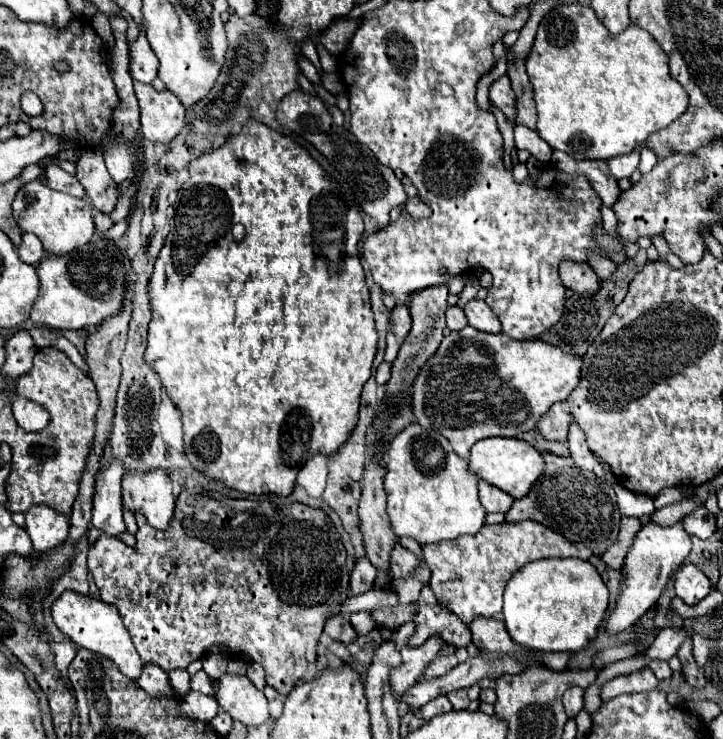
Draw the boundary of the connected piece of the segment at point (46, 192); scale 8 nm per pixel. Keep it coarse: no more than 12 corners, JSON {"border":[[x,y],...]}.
{"border":[[28,182],[14,200],[22,232],[64,256],[90,242],[92,206]]}

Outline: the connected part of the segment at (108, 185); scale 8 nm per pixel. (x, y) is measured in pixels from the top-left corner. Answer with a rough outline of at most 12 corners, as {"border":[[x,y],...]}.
{"border":[[100,150],[84,152],[76,178],[86,198],[110,214],[120,190]]}

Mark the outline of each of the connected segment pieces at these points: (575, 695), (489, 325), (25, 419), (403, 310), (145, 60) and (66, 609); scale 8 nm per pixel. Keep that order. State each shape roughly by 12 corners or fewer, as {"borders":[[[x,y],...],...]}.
{"borders":[[[572,686],[564,692],[566,714],[574,718],[582,708],[584,690]],[[470,300],[464,308],[468,324],[480,332],[502,330],[484,300]],[[12,394],[12,414],[24,430],[37,432],[50,416],[38,402]],[[396,304],[390,314],[390,326],[402,340],[412,328],[406,304]],[[140,34],[130,50],[132,80],[150,84],[158,58]],[[64,592],[54,624],[116,662],[130,680],[142,660],[112,604]]]}

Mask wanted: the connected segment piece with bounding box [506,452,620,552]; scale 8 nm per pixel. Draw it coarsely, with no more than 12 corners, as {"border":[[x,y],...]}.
{"border":[[544,452],[544,472],[506,520],[536,520],[604,552],[614,488]]}

